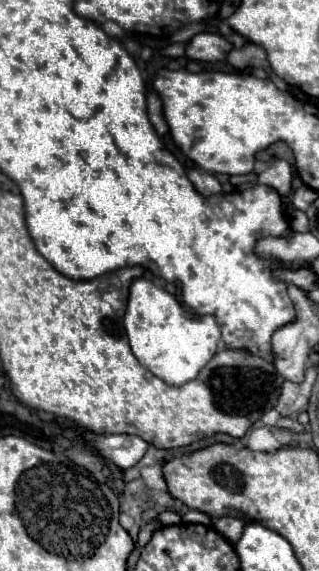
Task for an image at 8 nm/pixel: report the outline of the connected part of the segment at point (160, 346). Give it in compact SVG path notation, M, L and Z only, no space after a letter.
M138 277L130 285L124 327L134 357L168 385L182 385L196 379L200 369L216 353L220 341L220 327L212 315L198 317L182 309L174 295L146 277Z

